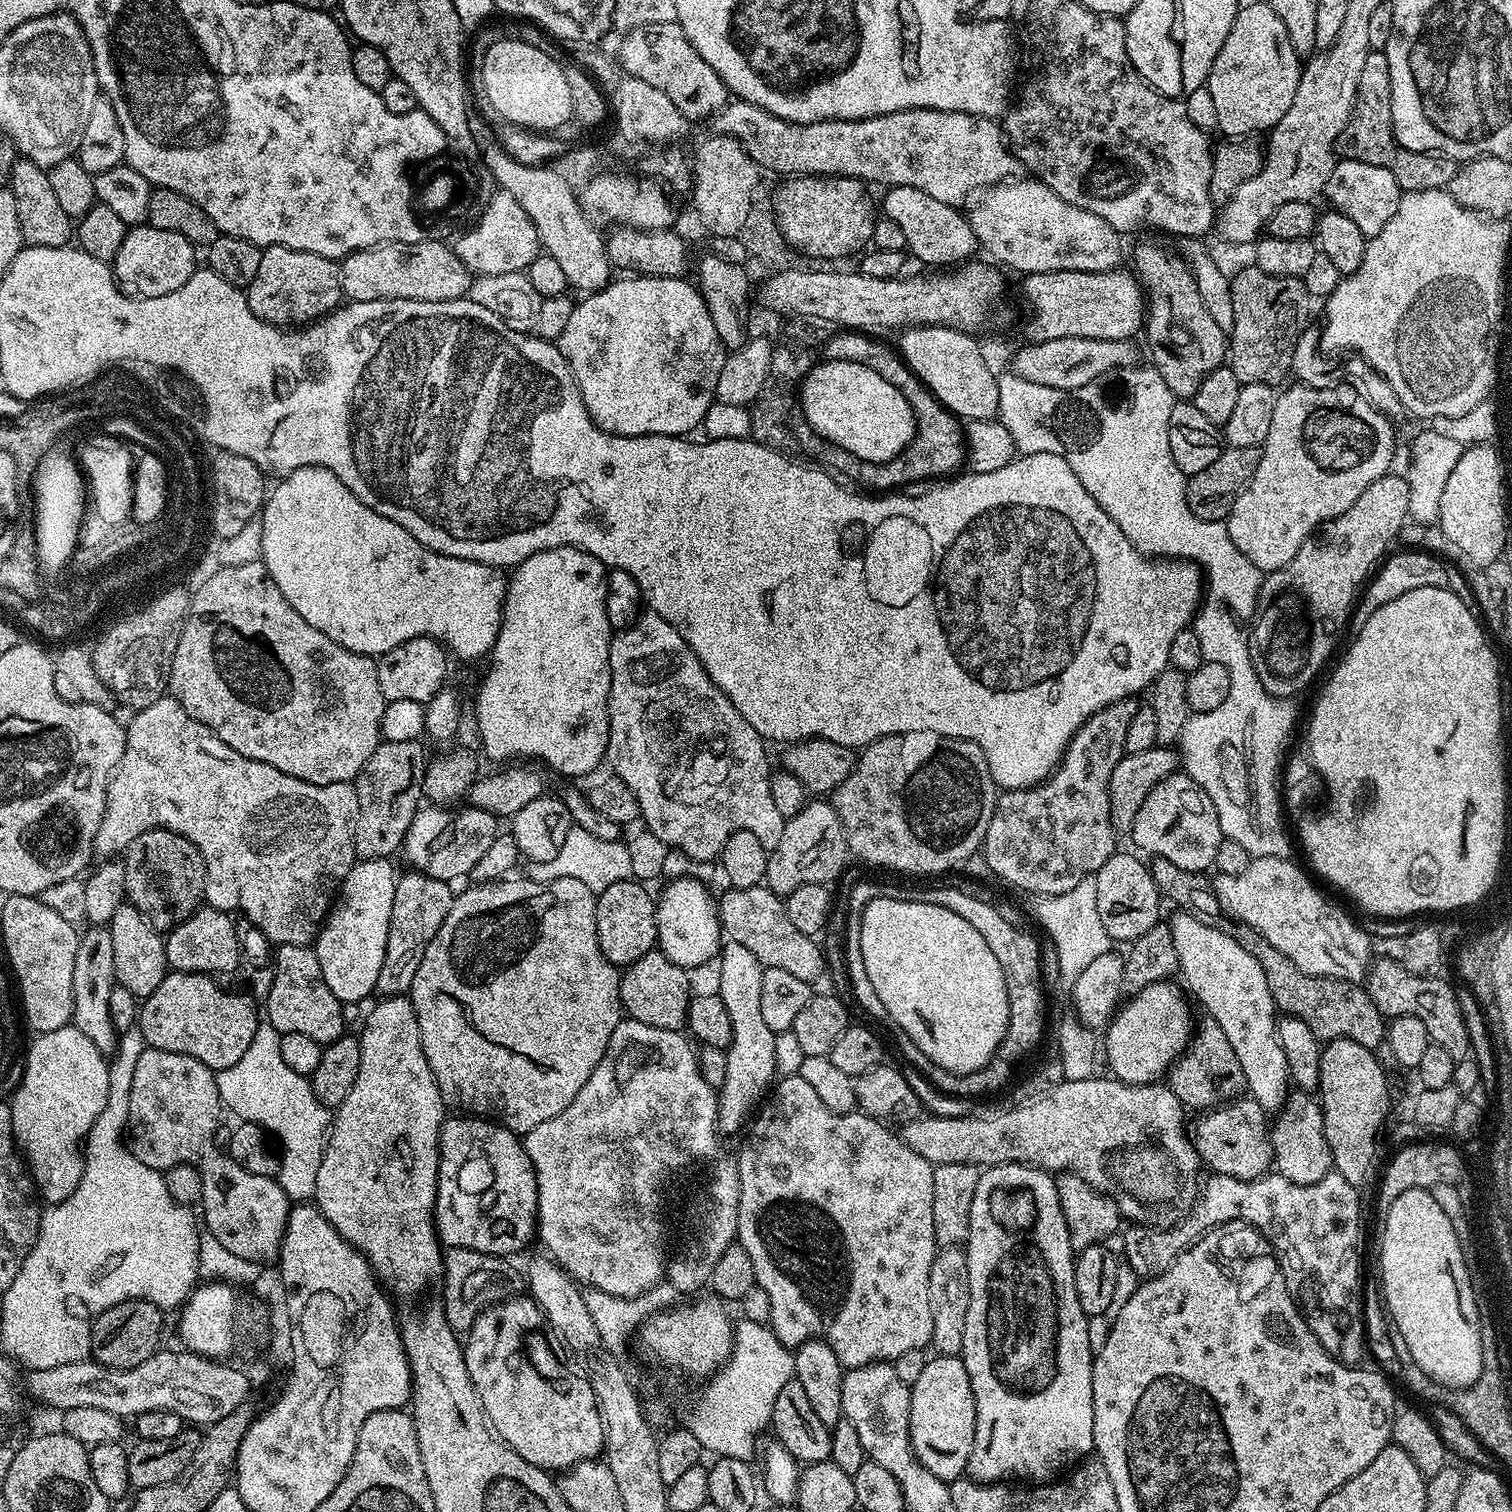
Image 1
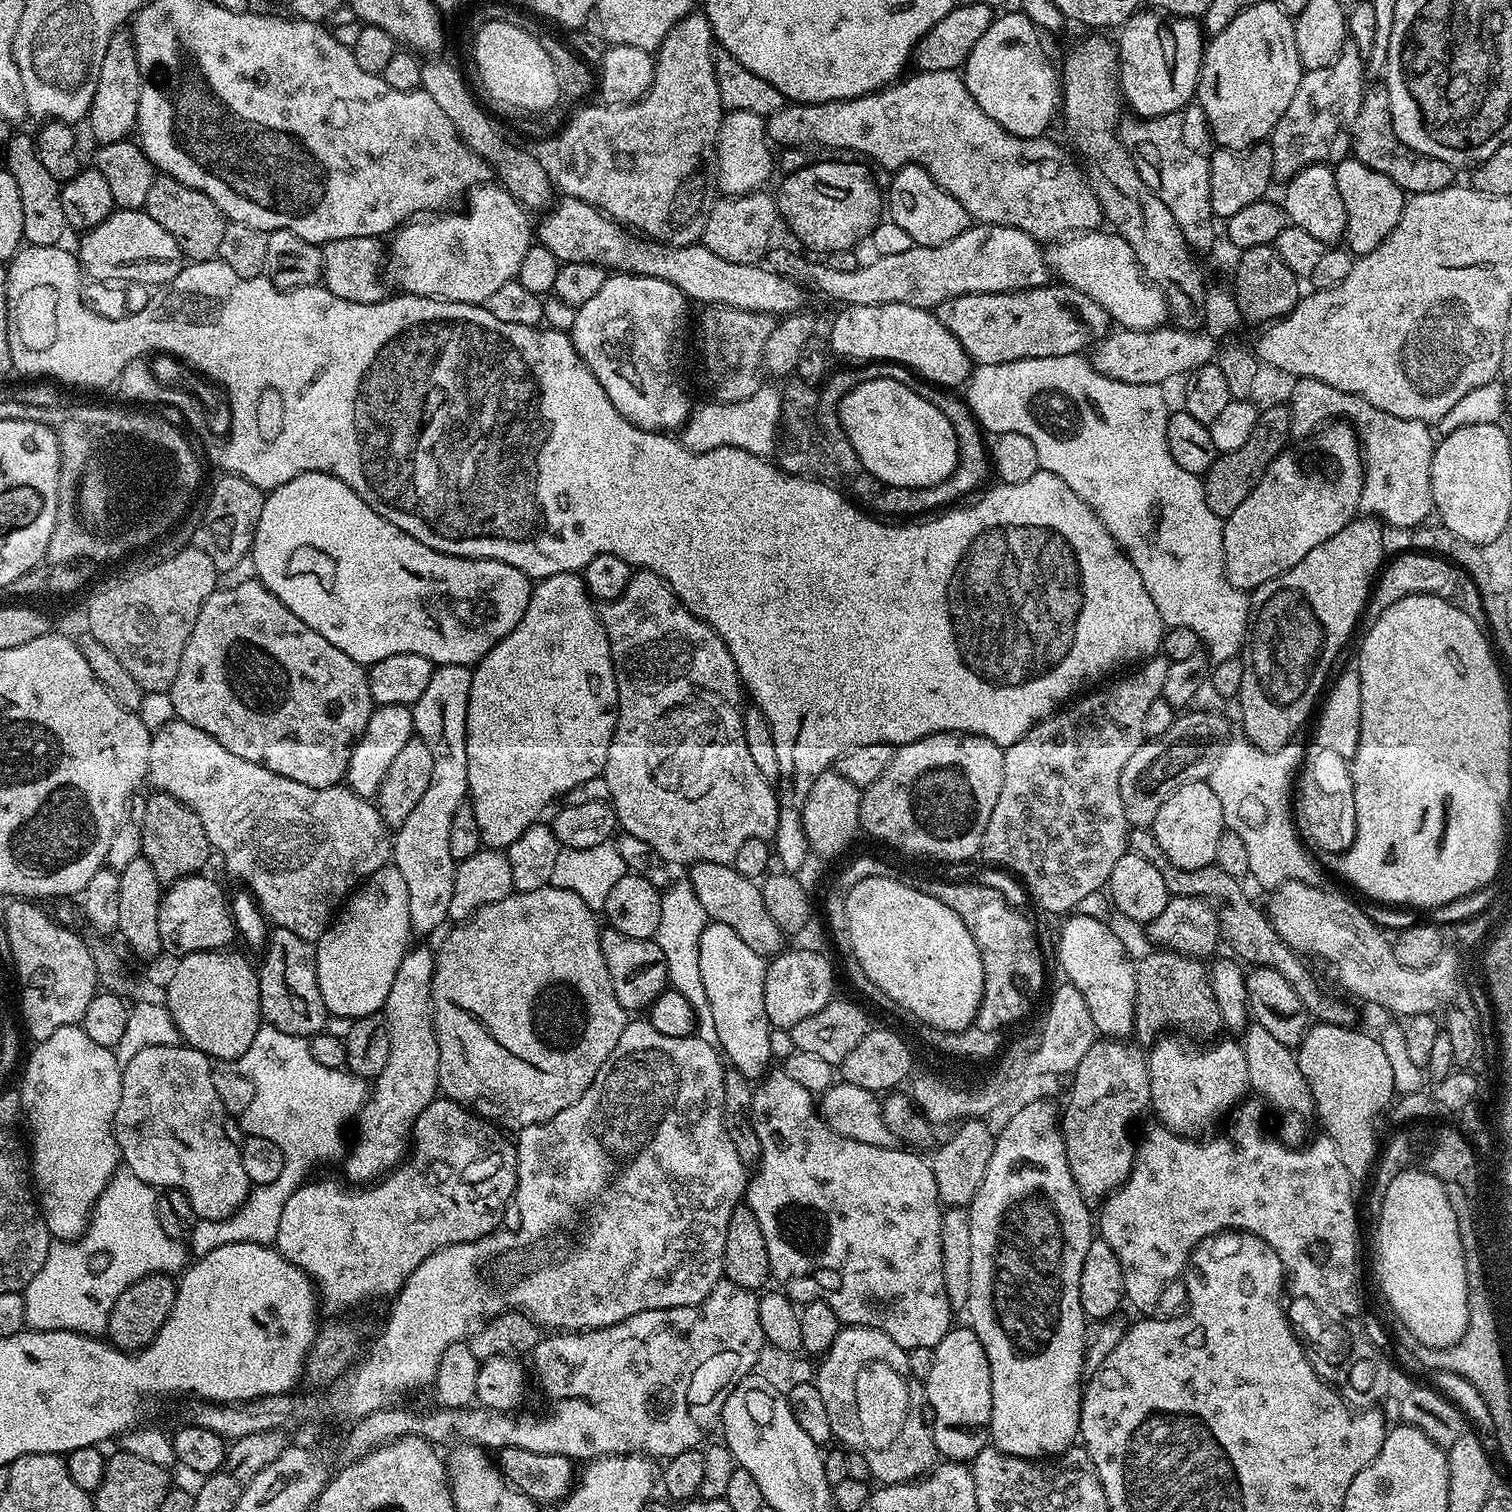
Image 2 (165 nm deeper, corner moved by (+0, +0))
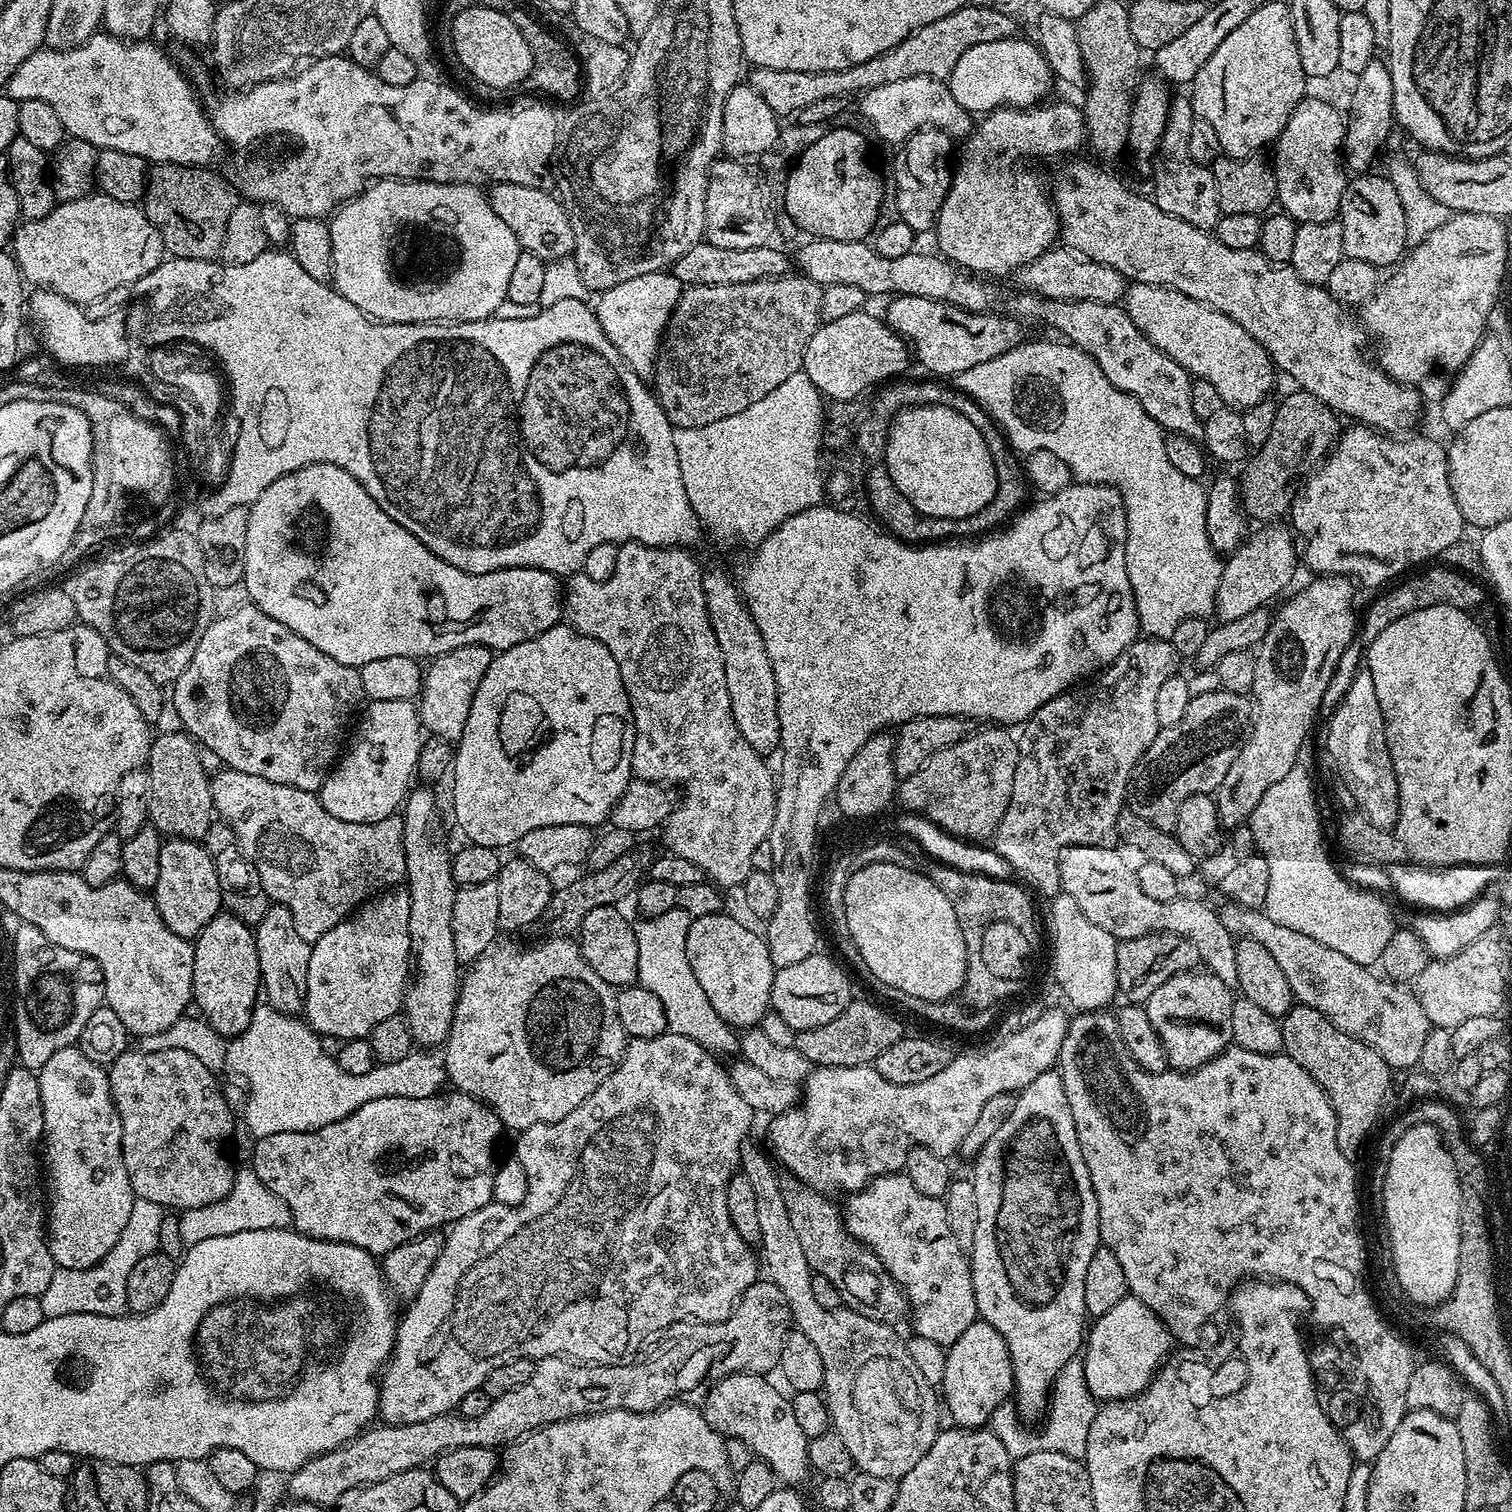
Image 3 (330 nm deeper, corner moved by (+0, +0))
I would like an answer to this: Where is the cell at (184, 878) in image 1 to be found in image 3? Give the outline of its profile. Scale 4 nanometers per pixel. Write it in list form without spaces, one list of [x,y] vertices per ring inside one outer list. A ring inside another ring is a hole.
[[[187,732],[159,733],[153,739],[148,751],[146,771],[150,778],[150,802],[148,803],[148,818],[160,833],[168,838],[203,841],[208,827],[214,823],[212,806],[212,788],[209,773],[204,773],[204,764],[200,761],[201,749]]]

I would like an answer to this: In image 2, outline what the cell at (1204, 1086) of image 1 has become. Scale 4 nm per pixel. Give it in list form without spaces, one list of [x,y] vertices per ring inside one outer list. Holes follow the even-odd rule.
[[[1159,951],[1148,952],[1141,960],[1135,961],[1136,997],[1132,1027],[1135,1039],[1141,1045],[1148,1046],[1161,1035],[1162,1030],[1175,1030],[1180,1034],[1189,1032],[1192,1036],[1208,1036],[1204,1038],[1215,1037],[1215,1032],[1221,1031],[1222,1021],[1206,964],[1204,968],[1205,961],[1178,952]]]

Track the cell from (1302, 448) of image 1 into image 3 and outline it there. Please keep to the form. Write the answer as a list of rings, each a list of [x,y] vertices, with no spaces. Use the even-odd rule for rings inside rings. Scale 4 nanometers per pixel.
[[[1272,522],[1267,526],[1257,527],[1260,529],[1253,536],[1252,533],[1245,535],[1235,552],[1223,561],[1224,569],[1218,582],[1214,609],[1217,621],[1242,618],[1242,614],[1250,614],[1250,610],[1271,605],[1271,600],[1295,578],[1298,544],[1295,544],[1297,541],[1293,533],[1282,525],[1280,522]]]

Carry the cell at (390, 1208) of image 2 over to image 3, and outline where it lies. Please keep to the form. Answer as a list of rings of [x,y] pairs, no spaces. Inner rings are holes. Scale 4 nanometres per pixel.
[[[444,1090],[430,1098],[378,1098],[374,1102],[366,1102],[366,1106],[358,1106],[354,1114],[338,1122],[330,1122],[330,1126],[322,1126],[318,1130],[279,1132],[259,1137],[255,1141],[256,1149],[252,1152],[250,1168],[252,1172],[264,1172],[264,1180],[272,1180],[272,1192],[276,1192],[278,1198],[282,1198],[286,1206],[292,1209],[291,1227],[295,1231],[315,1240],[338,1240],[367,1248],[373,1256],[382,1258],[388,1249],[402,1246],[404,1241],[413,1240],[422,1232],[433,1231],[437,1226],[451,1226],[460,1217],[474,1214],[477,1208],[483,1208],[486,1202],[492,1200],[492,1177],[498,1164],[498,1160],[492,1157],[492,1151],[496,1148],[500,1132],[502,1125],[496,1113],[487,1104],[459,1090]]]

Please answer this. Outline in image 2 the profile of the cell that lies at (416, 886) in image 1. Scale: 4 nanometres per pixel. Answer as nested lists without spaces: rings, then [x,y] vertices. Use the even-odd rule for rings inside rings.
[[[441,664],[430,678],[430,686],[426,686],[422,698],[411,705],[412,724],[416,727],[415,735],[426,742],[426,750],[430,750],[432,765],[430,766],[430,786],[426,786],[426,794],[418,798],[418,806],[410,810],[410,818],[402,822],[392,841],[392,860],[396,868],[402,870],[402,878],[406,882],[406,894],[410,902],[410,926],[413,933],[432,932],[440,928],[448,920],[450,894],[454,894],[454,874],[458,863],[450,858],[450,822],[457,808],[465,803],[468,796],[468,763],[466,762],[466,714],[468,699],[472,685],[472,668],[466,664]]]

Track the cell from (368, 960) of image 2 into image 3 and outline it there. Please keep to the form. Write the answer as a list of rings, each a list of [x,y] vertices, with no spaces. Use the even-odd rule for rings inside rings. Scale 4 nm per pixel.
[[[407,887],[386,888],[364,901],[338,926],[326,930],[312,945],[306,974],[306,1002],[303,1019],[321,1038],[333,1036],[336,1042],[366,1038],[385,1018],[397,1015],[404,1003],[404,990],[410,979],[410,894]]]

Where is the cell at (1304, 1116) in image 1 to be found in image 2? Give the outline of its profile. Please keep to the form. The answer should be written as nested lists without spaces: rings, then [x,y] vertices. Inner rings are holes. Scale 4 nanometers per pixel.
[[[1255,1022],[1249,1023],[1244,1030],[1240,1045],[1243,1053],[1246,1054],[1246,1066],[1248,1083],[1251,1091],[1263,1098],[1265,1105],[1280,1114],[1278,1120],[1279,1139],[1285,1145],[1296,1146],[1305,1141],[1304,1137],[1308,1132],[1308,1116],[1313,1115],[1312,1092],[1309,1084],[1297,1064],[1295,1051],[1276,1041],[1267,1030]]]

